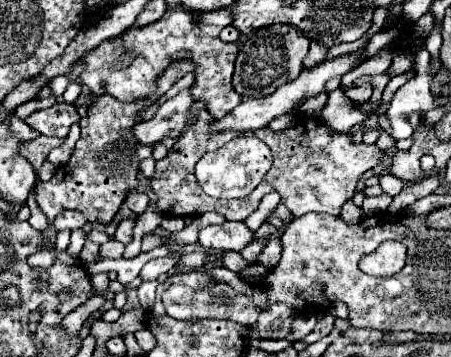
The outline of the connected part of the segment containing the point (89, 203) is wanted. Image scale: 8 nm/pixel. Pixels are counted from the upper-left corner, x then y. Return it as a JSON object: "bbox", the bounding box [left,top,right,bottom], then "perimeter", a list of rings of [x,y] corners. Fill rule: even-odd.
{"bbox":[35,62,195,224],"perimeter":[[[173,62],[157,78],[157,90],[153,92],[153,96],[145,96],[135,102],[119,102],[113,96],[97,98],[95,106],[79,122],[81,138],[75,144],[75,150],[67,160],[67,164],[59,166],[49,182],[39,182],[35,188],[37,204],[43,210],[43,214],[49,218],[49,222],[53,222],[55,216],[63,210],[77,210],[87,216],[89,222],[101,222],[101,224],[113,222],[127,194],[137,190],[139,182],[137,174],[141,160],[149,158],[153,152],[153,146],[143,146],[141,142],[135,142],[135,136],[131,134],[133,126],[141,122],[141,114],[151,104],[155,104],[179,78],[183,78],[187,72],[193,70],[195,70],[193,62]],[[107,154],[119,154],[119,168],[115,160],[109,162]]]}

